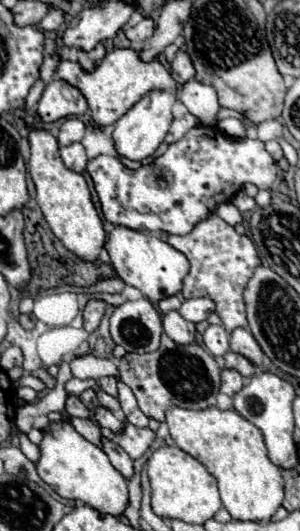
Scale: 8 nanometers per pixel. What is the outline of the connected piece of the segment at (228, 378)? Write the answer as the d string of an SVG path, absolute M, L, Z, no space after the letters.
M222 369L222 387L220 387L220 391L232 397L240 389L242 389L242 375L236 373L236 369Z

